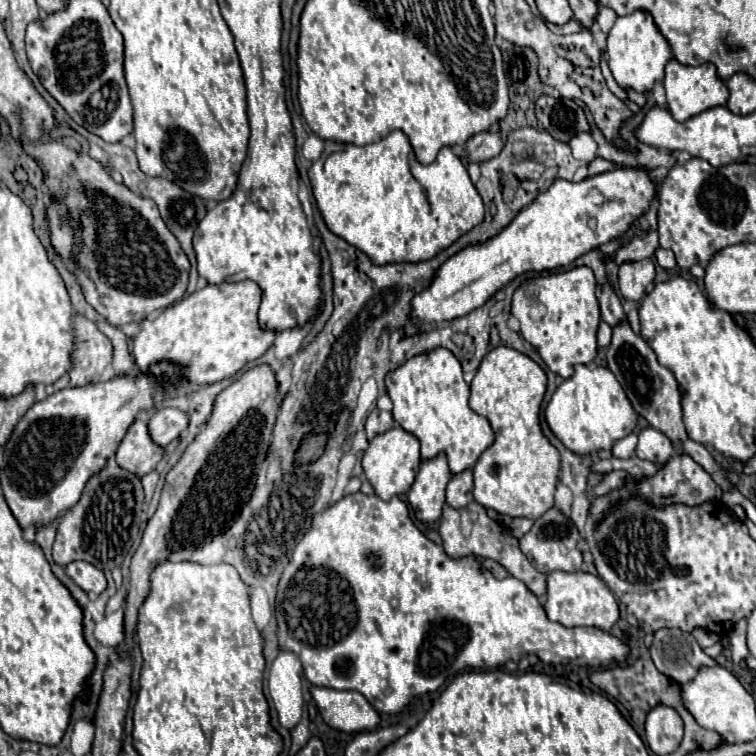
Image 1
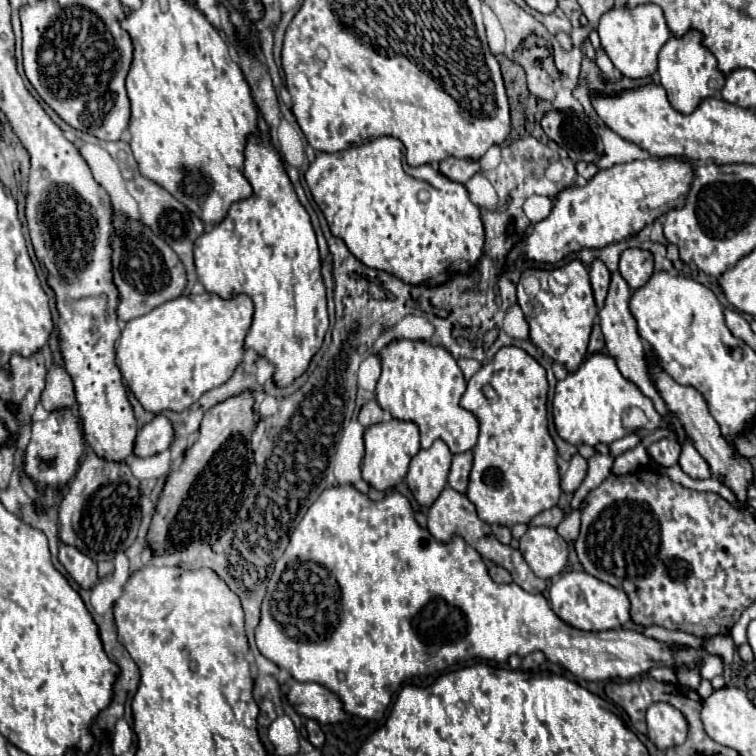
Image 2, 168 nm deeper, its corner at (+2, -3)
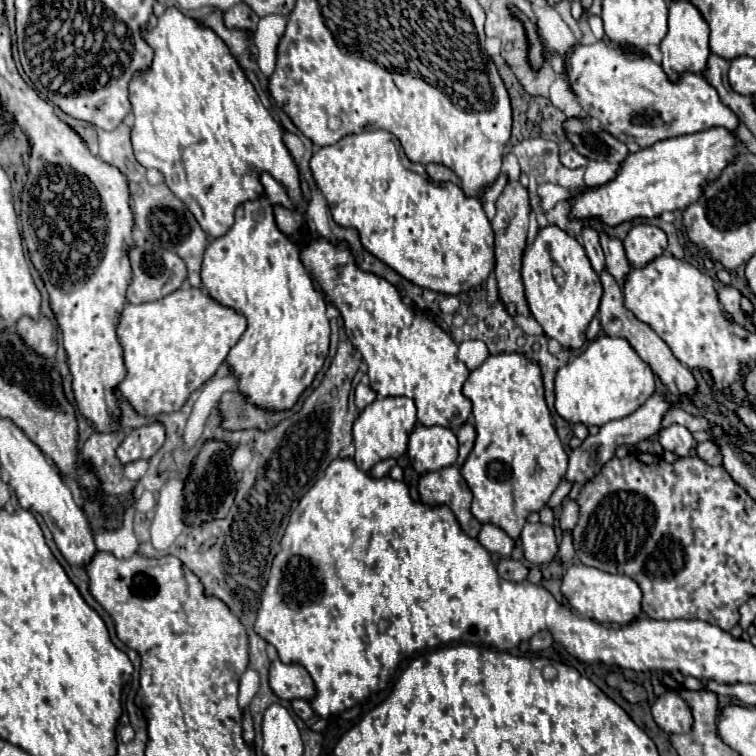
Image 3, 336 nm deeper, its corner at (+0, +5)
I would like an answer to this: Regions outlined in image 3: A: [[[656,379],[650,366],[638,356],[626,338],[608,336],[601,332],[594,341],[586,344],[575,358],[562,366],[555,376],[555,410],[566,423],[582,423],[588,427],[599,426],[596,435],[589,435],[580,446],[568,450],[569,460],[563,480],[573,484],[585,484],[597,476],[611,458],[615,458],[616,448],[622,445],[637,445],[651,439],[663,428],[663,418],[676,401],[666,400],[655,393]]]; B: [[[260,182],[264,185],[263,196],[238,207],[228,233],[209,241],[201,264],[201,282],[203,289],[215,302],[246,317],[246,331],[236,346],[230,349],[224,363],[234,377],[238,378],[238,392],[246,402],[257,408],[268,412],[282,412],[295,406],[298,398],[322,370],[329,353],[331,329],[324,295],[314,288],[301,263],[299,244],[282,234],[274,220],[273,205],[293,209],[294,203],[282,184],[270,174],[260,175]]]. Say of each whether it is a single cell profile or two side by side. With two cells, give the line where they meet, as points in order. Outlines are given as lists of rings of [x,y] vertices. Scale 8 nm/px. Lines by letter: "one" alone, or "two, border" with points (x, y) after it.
A: two, border (654, 393), (632, 413), (608, 421), (599, 427)
B: one

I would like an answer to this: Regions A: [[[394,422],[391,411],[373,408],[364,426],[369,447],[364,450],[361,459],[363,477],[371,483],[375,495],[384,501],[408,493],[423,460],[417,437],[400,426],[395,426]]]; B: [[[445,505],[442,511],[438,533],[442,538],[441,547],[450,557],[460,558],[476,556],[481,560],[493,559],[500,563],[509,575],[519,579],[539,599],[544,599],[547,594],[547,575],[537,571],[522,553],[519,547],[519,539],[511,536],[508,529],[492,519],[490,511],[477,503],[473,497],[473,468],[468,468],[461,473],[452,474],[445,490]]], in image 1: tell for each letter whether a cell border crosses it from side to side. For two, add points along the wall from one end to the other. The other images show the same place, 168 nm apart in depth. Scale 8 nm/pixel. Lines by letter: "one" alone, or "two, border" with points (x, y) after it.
A: two, border (395, 426), (388, 428), (384, 432), (379, 432), (369, 440)
B: two, border (474, 501), (471, 500), (460, 508), (453, 508), (449, 504), (445, 504)

